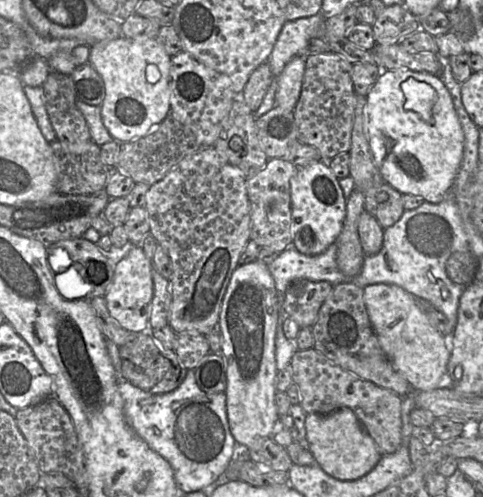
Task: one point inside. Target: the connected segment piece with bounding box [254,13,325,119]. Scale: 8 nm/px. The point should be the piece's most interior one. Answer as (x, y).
(294, 38)

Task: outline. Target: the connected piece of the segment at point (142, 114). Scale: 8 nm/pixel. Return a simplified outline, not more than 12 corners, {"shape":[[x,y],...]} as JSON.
{"shape":[[157,39],[90,47],[114,140],[170,112],[171,58]]}

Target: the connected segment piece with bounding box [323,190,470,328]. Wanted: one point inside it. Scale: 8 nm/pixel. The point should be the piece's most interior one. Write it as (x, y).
(415, 249)

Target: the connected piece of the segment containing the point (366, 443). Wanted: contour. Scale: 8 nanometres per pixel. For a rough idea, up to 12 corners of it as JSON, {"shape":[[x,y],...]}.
{"shape":[[350,408],[307,414],[308,447],[335,479],[382,457]]}

